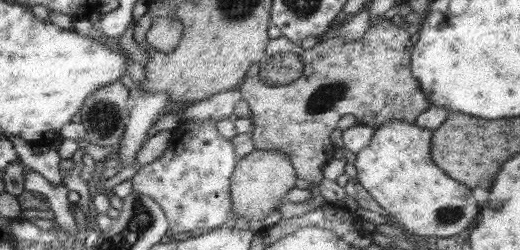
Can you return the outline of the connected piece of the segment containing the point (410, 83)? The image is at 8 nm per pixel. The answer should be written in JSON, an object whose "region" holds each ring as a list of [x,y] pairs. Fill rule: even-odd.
{"region":[[[383,20],[366,29],[360,38],[344,40],[344,38],[329,37],[326,40],[317,40],[317,43],[302,50],[300,45],[293,44],[285,36],[270,39],[266,48],[266,56],[272,56],[279,52],[292,52],[303,64],[301,75],[294,81],[285,85],[269,86],[261,82],[258,71],[260,63],[254,64],[242,76],[240,84],[236,89],[241,93],[241,100],[246,102],[250,110],[250,118],[253,124],[251,131],[251,143],[254,150],[278,149],[288,155],[290,163],[293,164],[296,177],[306,180],[309,184],[319,184],[323,179],[322,166],[332,158],[332,144],[328,140],[330,132],[336,128],[336,122],[340,116],[352,114],[356,123],[376,129],[380,124],[390,120],[413,122],[422,112],[430,106],[428,98],[421,91],[420,84],[412,74],[412,52],[413,48],[409,42],[410,34],[405,30],[392,24],[390,20]],[[354,86],[354,96],[344,96]]]}

